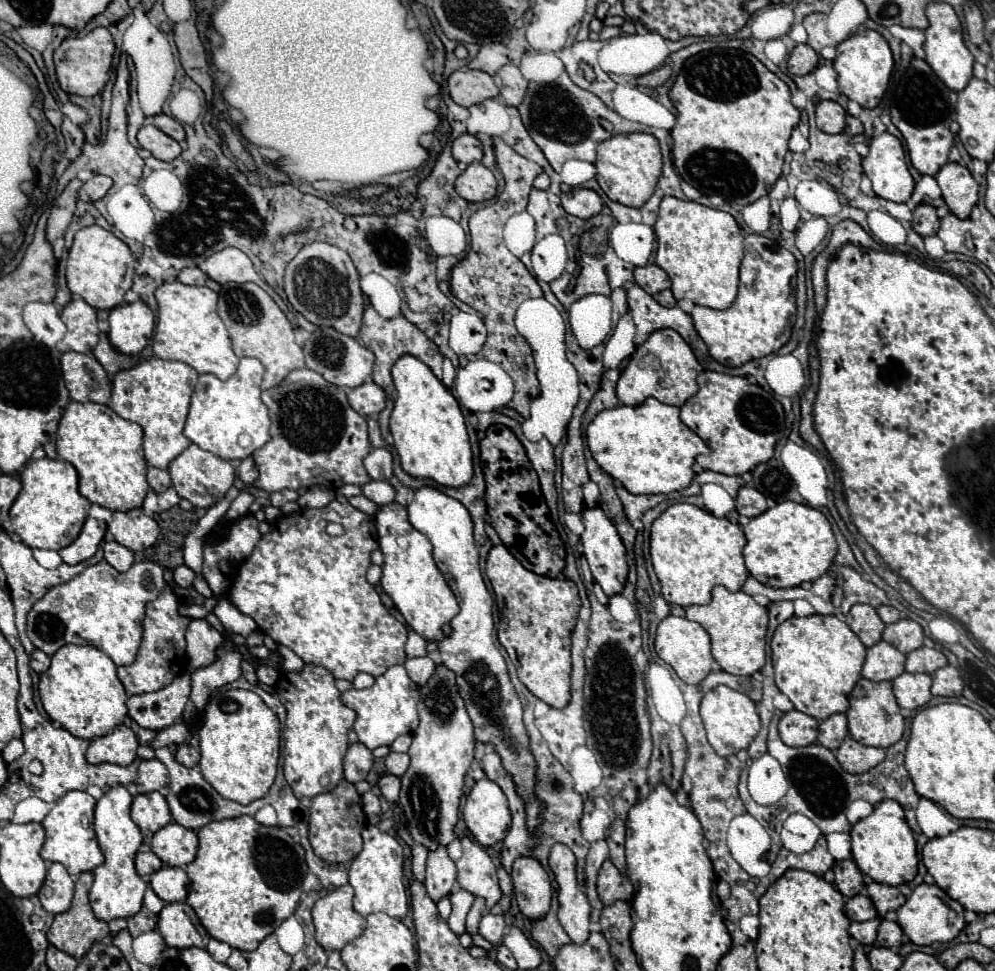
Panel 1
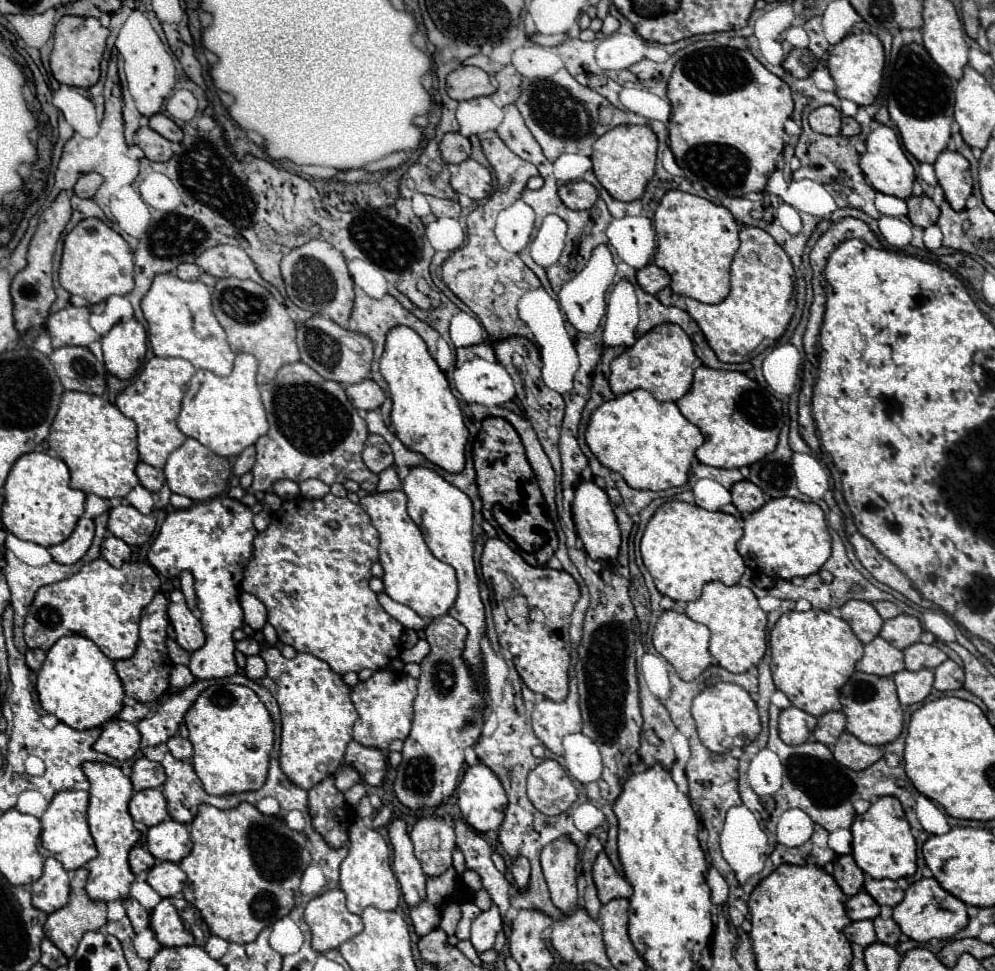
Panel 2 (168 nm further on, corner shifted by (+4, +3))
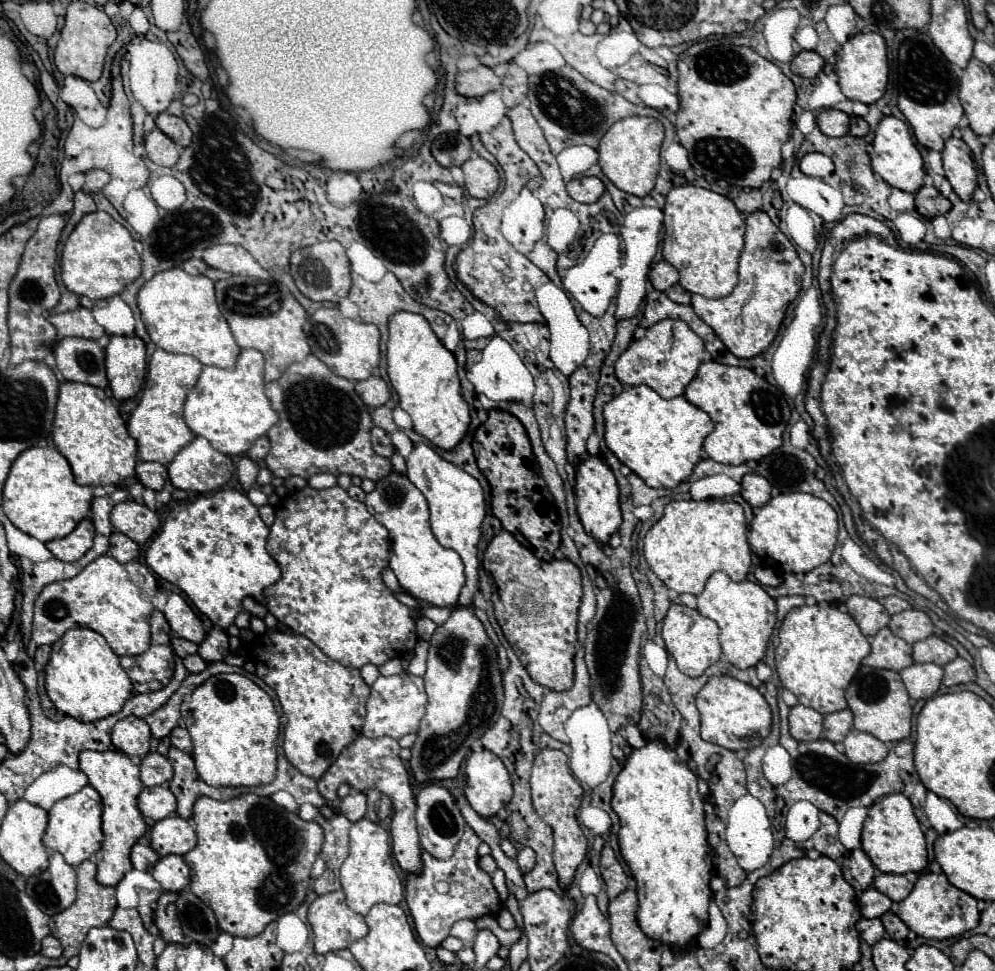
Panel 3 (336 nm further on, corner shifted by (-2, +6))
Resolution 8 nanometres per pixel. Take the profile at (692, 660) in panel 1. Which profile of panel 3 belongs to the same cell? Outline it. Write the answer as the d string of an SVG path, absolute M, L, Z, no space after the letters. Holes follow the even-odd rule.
M671 604L663 620L663 640L665 640L667 652L675 658L679 670L693 678L701 676L711 664L715 664L721 658L721 644L717 636L719 636L719 626L713 620L681 604Z

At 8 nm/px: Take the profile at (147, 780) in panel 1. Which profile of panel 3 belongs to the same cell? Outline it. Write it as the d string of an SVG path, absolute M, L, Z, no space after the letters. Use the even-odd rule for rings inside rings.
M151 752L141 762L141 782L143 786L159 786L173 778L173 768L165 756Z

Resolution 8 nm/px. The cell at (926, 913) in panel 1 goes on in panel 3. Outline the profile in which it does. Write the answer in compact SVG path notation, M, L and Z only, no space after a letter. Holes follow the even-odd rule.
M921 874L919 880L913 886L913 892L899 902L897 916L917 934L923 938L933 940L945 940L945 938L957 938L965 934L967 930L973 930L979 924L979 910L977 900L969 896L967 892L955 888L949 884L947 876L941 874Z

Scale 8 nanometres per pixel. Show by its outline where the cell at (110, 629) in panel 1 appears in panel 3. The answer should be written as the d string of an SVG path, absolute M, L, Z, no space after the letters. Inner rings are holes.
M103 554L87 564L75 578L47 584L35 600L33 636L35 646L55 644L71 626L85 626L99 632L117 656L141 654L149 648L149 618L157 580L151 570L133 560L121 564L113 556Z

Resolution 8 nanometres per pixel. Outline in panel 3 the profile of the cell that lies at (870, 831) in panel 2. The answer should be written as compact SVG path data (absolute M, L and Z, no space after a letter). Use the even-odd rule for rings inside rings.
M889 794L869 806L869 816L861 832L861 848L875 864L879 872L885 874L907 874L923 872L927 866L927 846L919 822L913 814L913 806L903 794Z

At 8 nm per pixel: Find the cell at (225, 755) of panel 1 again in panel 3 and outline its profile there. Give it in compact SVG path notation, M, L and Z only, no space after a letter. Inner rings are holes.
M241 674L211 676L181 704L181 716L193 740L197 774L209 786L269 784L277 768L279 716L271 698Z

